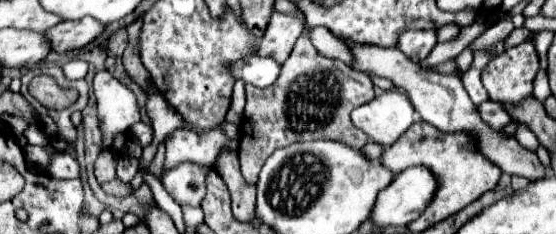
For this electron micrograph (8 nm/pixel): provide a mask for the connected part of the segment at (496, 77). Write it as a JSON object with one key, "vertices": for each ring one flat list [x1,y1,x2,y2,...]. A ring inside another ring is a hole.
{"vertices":[[523,42,491,60,482,69,481,80,491,100,517,106,533,96,533,80,539,68,533,44]]}

